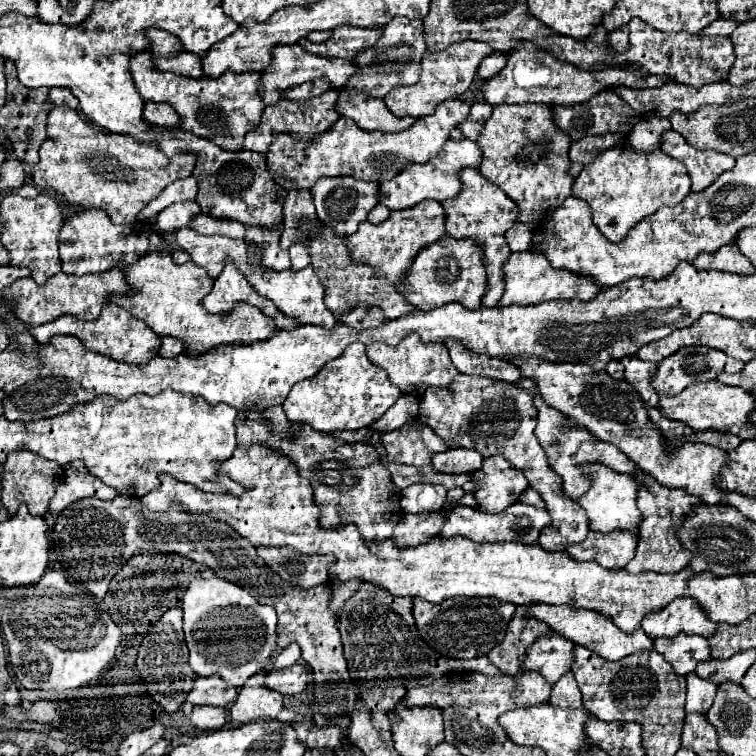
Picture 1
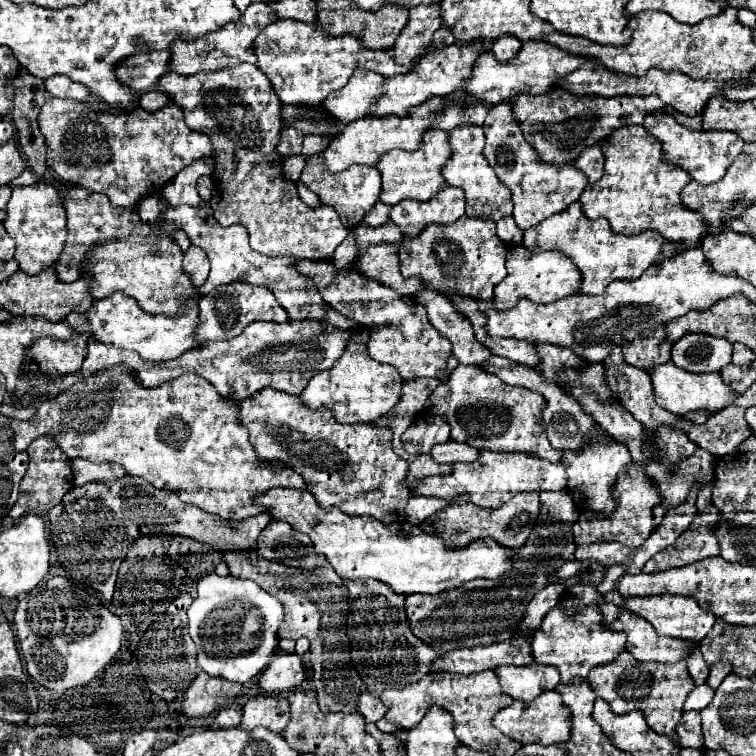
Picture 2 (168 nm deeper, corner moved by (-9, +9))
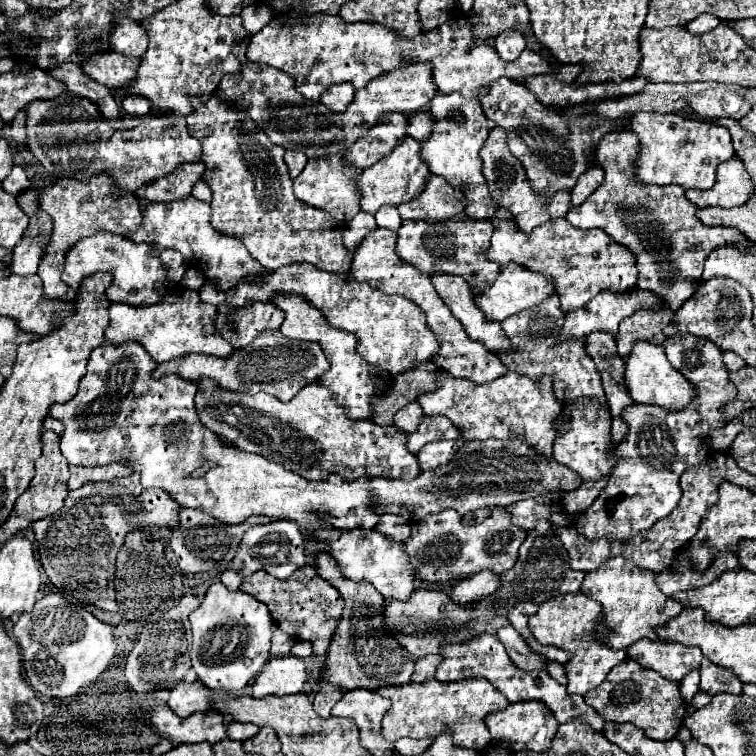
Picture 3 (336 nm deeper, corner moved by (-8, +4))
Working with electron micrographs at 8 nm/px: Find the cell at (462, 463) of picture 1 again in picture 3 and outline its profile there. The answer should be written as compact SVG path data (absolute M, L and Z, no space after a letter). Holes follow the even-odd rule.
M434 441L426 443L420 453L416 453L422 469L436 469L438 465L448 463L458 449L458 441Z

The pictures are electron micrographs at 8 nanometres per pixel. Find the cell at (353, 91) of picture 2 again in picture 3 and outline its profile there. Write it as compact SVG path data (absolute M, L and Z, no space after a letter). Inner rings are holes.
M340 83L340 85L328 87L328 91L324 91L324 95L320 97L320 103L332 111L346 111L346 107L352 103L352 99L354 99L354 85Z

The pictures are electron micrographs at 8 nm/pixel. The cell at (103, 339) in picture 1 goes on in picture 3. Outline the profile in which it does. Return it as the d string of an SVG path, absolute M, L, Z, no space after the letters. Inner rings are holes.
M190 289L168 295L168 299L162 299L160 303L142 309L126 303L112 303L106 341L118 345L128 339L138 341L156 363L172 361L188 353L204 353L224 359L234 351L234 347L226 343L216 331L216 305L208 305L200 301L198 291L190 291Z

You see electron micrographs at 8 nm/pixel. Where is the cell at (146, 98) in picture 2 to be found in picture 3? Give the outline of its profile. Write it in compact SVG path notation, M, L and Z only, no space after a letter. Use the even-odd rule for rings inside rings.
M126 95L124 101L122 101L122 107L128 115L148 115L150 113L150 105L148 105L148 99L144 97L138 97L138 95Z

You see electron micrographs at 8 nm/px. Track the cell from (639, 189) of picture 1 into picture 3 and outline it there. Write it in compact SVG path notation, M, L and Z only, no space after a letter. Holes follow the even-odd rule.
M612 131L604 135L596 149L596 161L606 173L604 183L580 207L572 207L566 219L578 229L604 229L616 243L630 249L636 257L638 287L656 291L662 299L668 299L672 311L678 311L694 295L704 259L724 243L748 243L748 239L732 227L702 225L696 217L696 207L684 197L682 187L638 183L634 179L634 159L638 151L640 143L632 131Z

